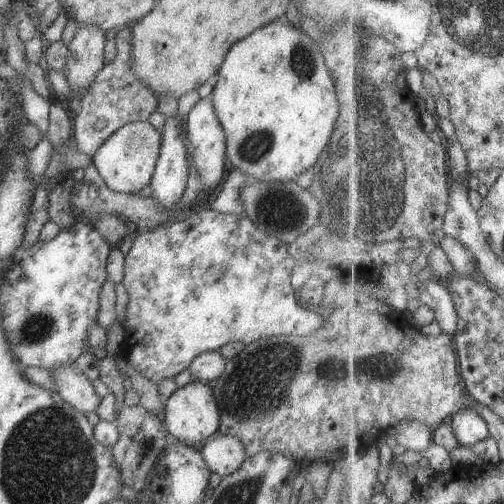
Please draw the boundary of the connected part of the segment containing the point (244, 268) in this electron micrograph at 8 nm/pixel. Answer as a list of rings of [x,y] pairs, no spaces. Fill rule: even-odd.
[[[201,206],[193,210],[187,217],[181,220],[173,220],[168,225],[143,232],[133,240],[131,247],[124,256],[122,285],[128,294],[126,304],[126,317],[122,324],[124,335],[118,345],[117,354],[131,362],[134,369],[143,375],[147,380],[157,384],[160,380],[174,378],[182,370],[187,369],[190,362],[198,355],[207,351],[217,351],[220,346],[228,342],[242,342],[244,345],[261,338],[261,336],[279,336],[291,334],[291,336],[309,336],[315,330],[323,326],[323,318],[311,310],[305,310],[297,304],[297,293],[290,285],[291,268],[293,260],[287,253],[287,245],[278,238],[263,234],[255,228],[255,225],[241,215],[231,213],[220,213],[210,209],[208,206]]]

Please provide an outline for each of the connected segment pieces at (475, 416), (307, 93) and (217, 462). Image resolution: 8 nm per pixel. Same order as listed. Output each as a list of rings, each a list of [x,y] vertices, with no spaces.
[[[469,405],[466,409],[458,410],[450,421],[462,446],[471,448],[473,444],[490,436],[489,423],[474,406]]]
[[[284,18],[271,21],[265,26],[256,28],[253,32],[250,32],[247,36],[231,45],[231,48],[225,53],[221,66],[218,67],[217,80],[208,99],[213,105],[217,120],[225,135],[225,158],[229,160],[229,164],[233,168],[238,168],[245,172],[249,179],[255,178],[257,181],[271,180],[273,182],[293,180],[293,178],[297,177],[297,174],[313,169],[315,161],[318,160],[319,153],[322,152],[323,146],[327,144],[327,139],[331,138],[331,133],[334,132],[335,121],[338,120],[338,100],[335,98],[336,88],[326,65],[320,45],[300,28],[288,24]]]
[[[216,433],[201,443],[199,449],[209,470],[220,477],[235,472],[247,457],[241,441],[231,435]]]

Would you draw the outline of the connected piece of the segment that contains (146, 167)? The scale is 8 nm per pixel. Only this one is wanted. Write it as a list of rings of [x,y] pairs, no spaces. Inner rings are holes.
[[[133,121],[118,128],[91,157],[103,182],[118,193],[138,193],[150,184],[160,151],[160,131],[148,121]]]

